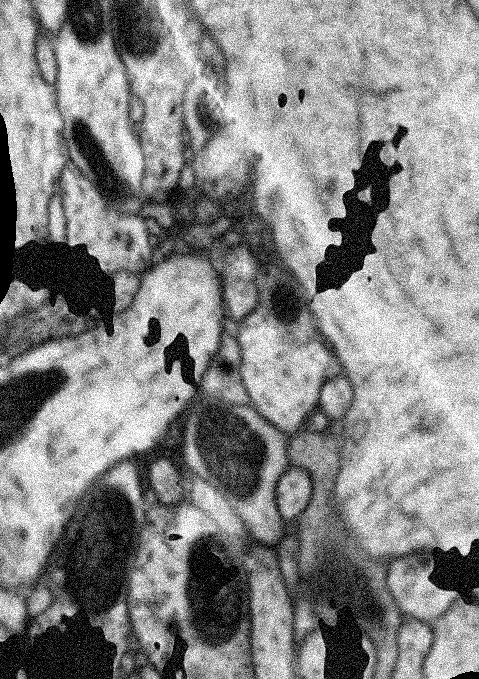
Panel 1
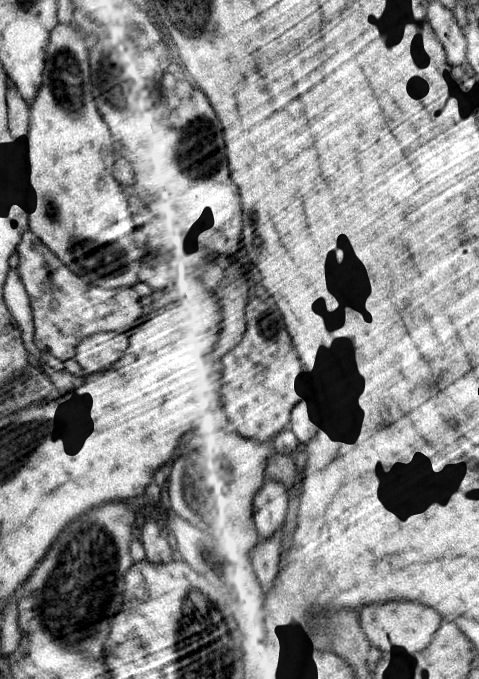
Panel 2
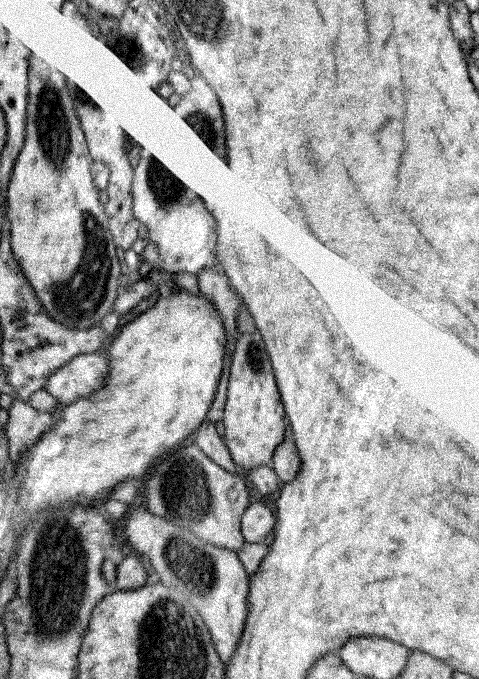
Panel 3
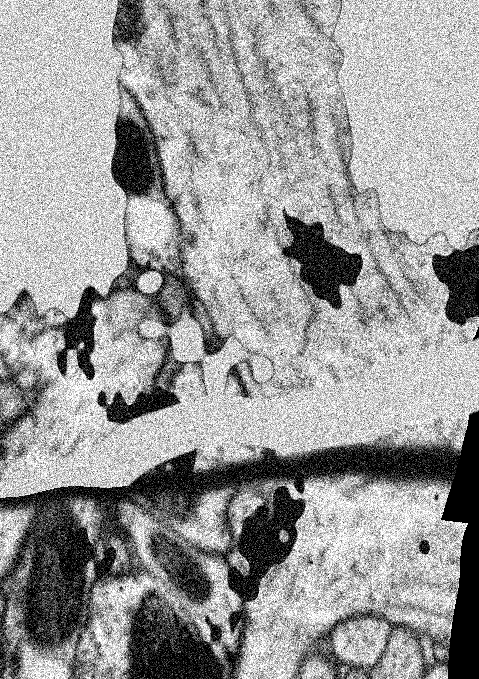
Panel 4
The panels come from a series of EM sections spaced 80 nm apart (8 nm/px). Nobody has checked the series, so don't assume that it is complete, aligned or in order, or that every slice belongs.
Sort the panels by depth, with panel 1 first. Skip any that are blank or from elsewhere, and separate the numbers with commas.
1, 2, 4, 3

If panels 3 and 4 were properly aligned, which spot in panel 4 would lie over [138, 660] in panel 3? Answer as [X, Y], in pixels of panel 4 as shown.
[127, 663]

